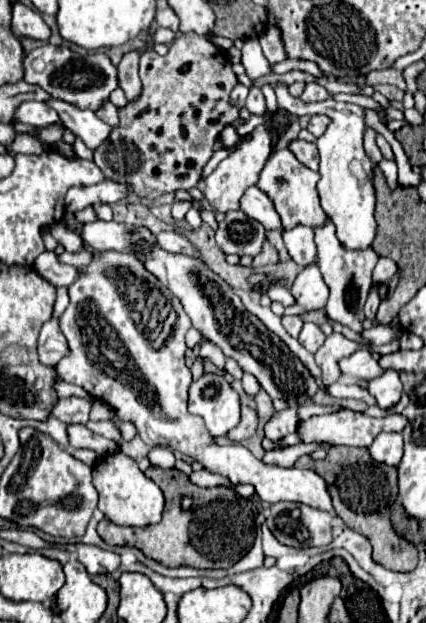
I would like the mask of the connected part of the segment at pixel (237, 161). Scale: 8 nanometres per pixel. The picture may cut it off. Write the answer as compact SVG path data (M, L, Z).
M266 124L256 126L248 136L244 136L236 150L230 152L230 156L226 156L218 168L204 180L202 192L204 196L210 200L210 204L218 210L218 212L230 212L230 210L238 210L240 208L240 196L244 194L246 188L254 186L258 182L258 176L268 160L268 156L272 154L272 132Z

